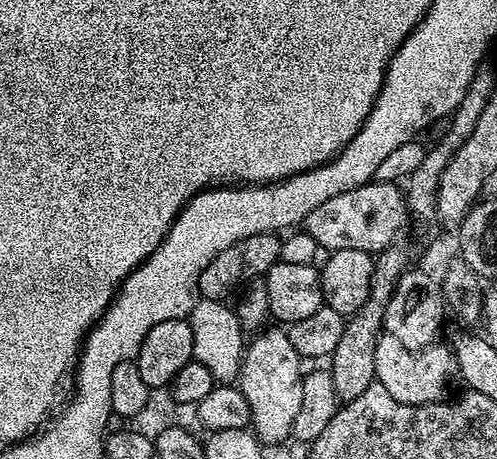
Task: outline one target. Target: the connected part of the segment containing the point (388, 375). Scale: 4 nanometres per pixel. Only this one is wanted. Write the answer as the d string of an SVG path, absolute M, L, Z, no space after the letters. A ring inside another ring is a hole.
M383 332L376 343L374 375L377 384L400 399L400 403L409 405L427 405L432 401L441 401L447 396L446 388L450 385L450 376L456 373L454 350L449 344L435 343L427 349L409 349L390 333Z

